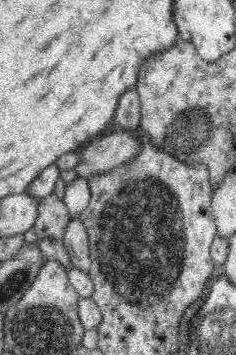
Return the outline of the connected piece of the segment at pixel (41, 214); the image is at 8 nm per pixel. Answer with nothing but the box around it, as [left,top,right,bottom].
[34,194,74,241]

